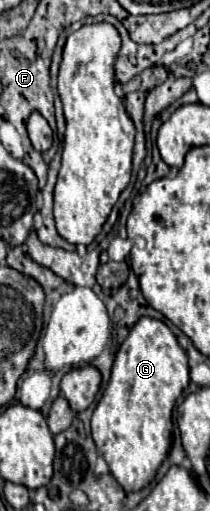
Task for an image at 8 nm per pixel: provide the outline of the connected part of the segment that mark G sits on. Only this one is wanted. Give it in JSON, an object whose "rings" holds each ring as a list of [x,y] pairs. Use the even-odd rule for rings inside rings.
{"rings":[[[141,317],[117,351],[109,385],[91,419],[93,441],[125,491],[141,491],[155,479],[171,447],[173,405],[187,385],[187,353],[179,347],[173,331],[159,319]]]}

